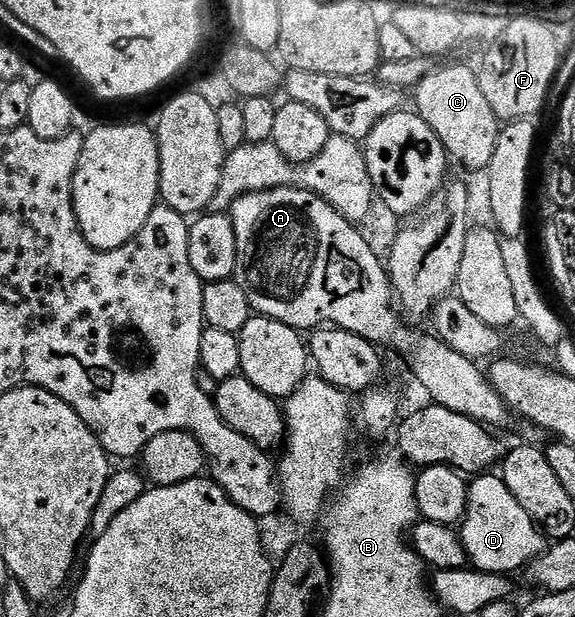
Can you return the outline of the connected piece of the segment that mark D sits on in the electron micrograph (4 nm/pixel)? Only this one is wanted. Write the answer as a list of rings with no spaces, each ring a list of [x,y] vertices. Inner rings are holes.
[[[477,475],[469,481],[469,502],[465,508],[465,515],[459,525],[461,541],[469,556],[469,565],[478,569],[481,573],[499,573],[513,575],[516,569],[524,570],[526,566],[536,560],[547,548],[547,538],[533,520],[528,511],[511,495],[511,491],[501,480],[500,476]]]

